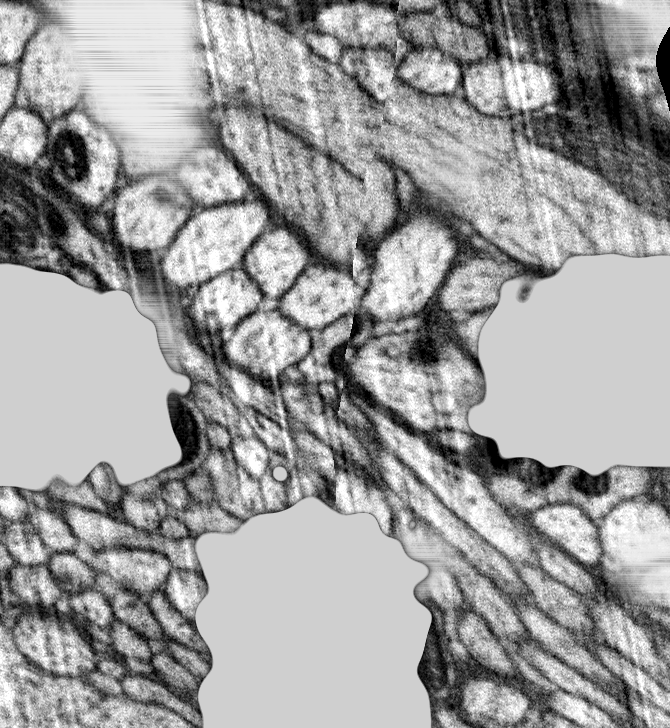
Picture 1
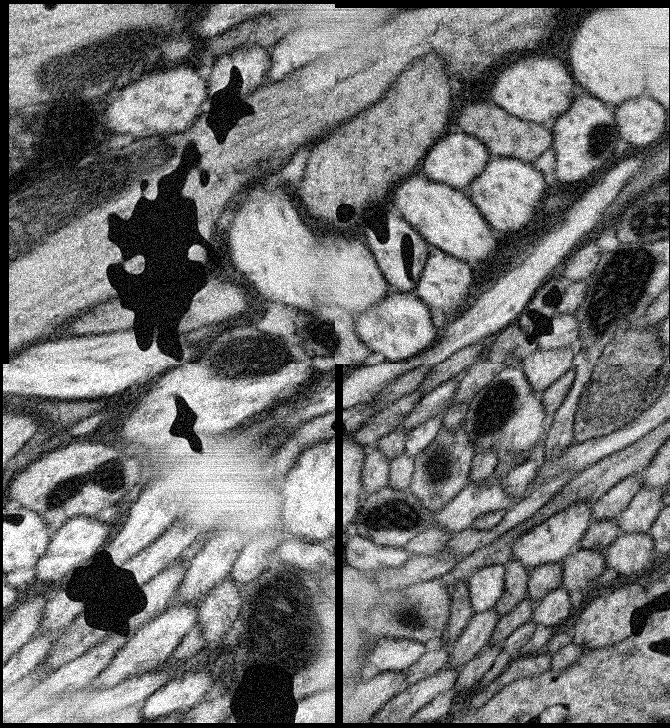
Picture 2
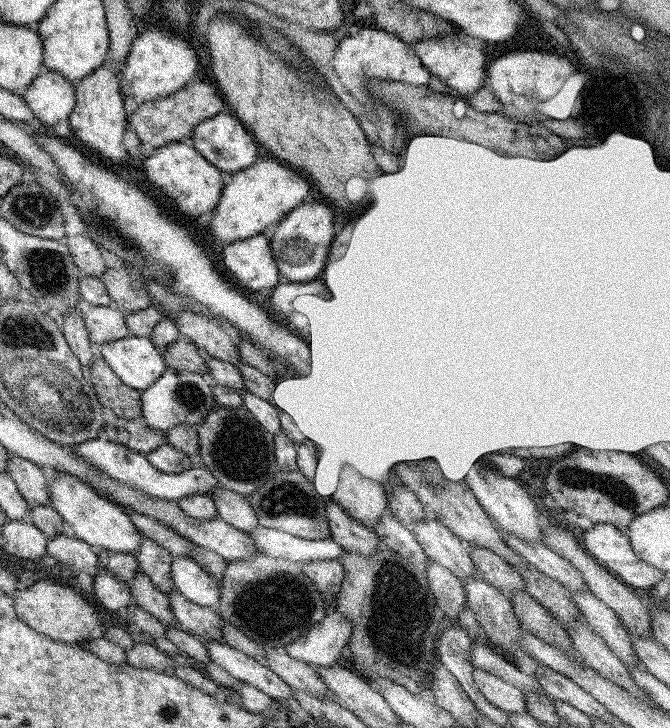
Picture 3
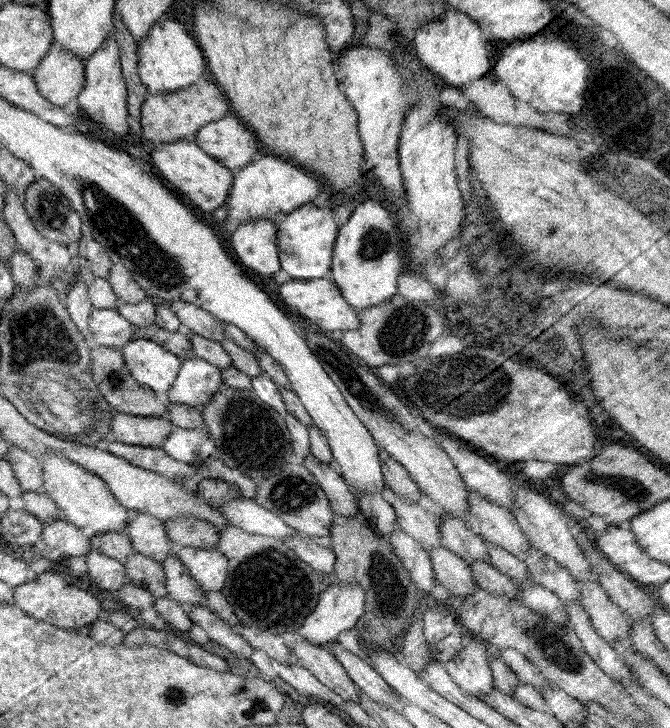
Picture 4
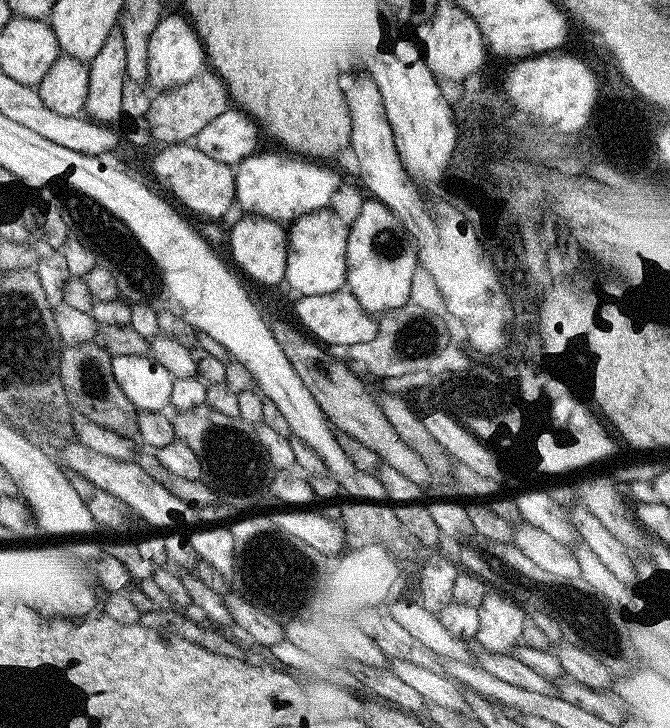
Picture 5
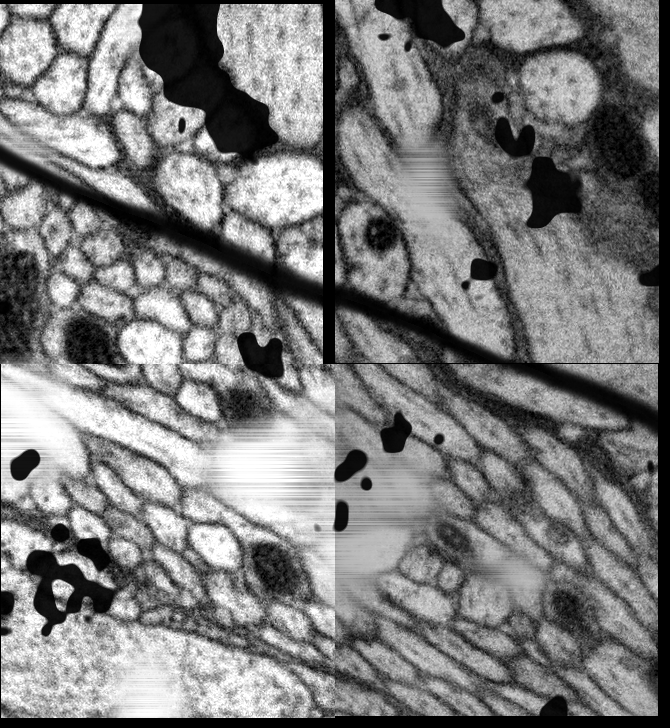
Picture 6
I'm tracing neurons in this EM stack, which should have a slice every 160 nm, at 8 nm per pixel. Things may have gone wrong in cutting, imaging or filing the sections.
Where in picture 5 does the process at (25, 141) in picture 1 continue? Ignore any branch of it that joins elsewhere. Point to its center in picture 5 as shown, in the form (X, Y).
(64, 91)

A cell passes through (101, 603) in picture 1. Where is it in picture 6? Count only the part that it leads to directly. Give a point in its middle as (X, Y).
(50, 494)

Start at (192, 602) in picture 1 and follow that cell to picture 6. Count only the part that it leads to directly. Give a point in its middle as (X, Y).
(219, 547)

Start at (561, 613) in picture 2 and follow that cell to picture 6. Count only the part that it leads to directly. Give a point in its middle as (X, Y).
(89, 528)

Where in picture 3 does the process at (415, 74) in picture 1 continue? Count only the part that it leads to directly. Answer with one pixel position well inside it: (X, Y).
(463, 69)

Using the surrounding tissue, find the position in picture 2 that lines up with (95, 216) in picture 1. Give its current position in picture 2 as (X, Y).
(578, 205)

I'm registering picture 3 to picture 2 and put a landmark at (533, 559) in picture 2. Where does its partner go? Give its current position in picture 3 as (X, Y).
(138, 557)

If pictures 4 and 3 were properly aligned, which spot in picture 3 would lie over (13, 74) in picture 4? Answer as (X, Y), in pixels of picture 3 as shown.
(17, 85)

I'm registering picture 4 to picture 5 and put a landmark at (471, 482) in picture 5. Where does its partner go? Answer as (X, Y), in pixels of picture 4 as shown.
(456, 476)

